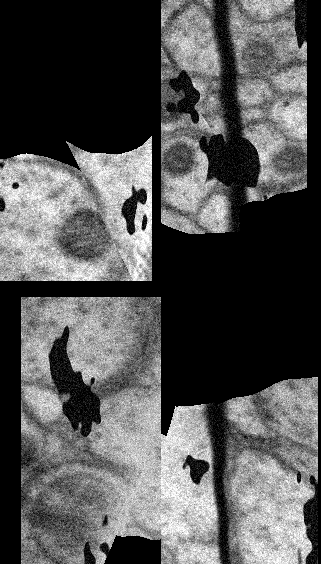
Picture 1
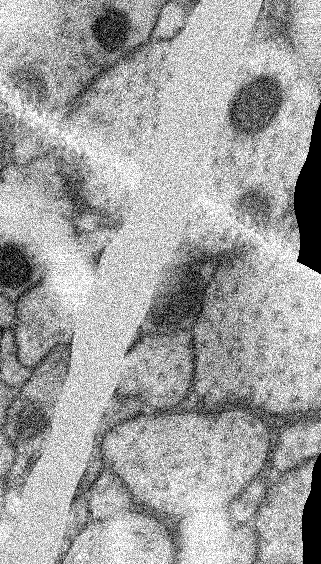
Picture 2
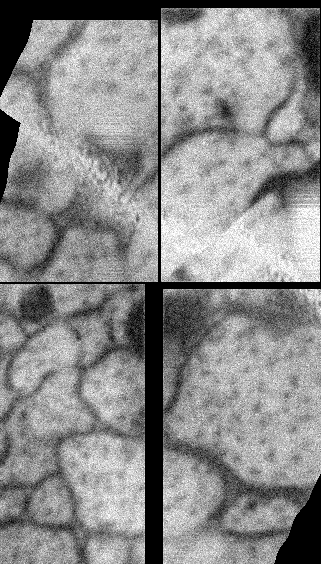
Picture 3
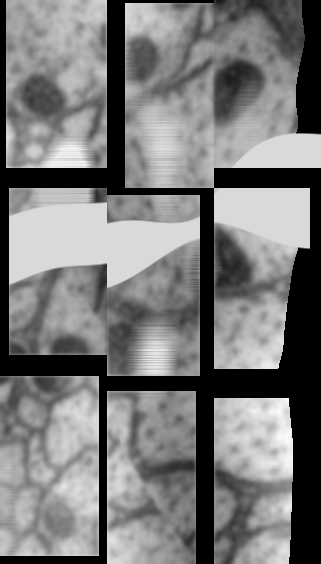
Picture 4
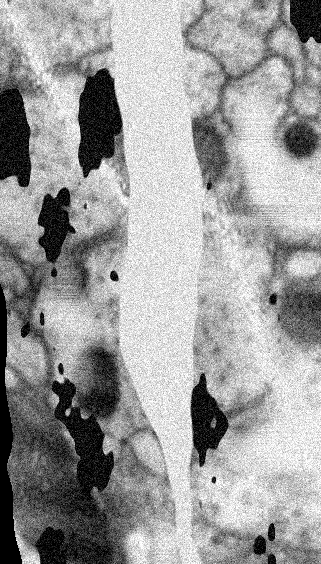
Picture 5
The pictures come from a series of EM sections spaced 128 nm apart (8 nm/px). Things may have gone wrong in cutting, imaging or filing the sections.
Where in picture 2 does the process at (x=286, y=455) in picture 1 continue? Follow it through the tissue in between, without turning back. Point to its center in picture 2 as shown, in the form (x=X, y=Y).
(x=243, y=510)

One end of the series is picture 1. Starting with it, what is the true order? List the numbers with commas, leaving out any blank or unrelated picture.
1, 4, 2, 3, 5

